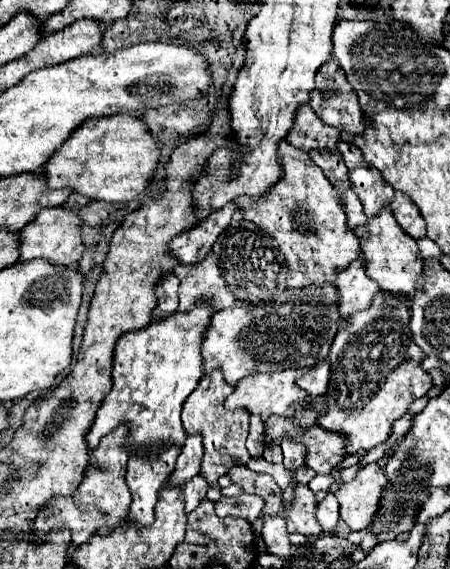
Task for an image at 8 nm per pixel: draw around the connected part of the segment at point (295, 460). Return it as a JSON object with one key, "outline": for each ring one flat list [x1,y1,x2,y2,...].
{"outline":[[283,438,279,446,281,446,281,450,283,450,283,456,285,456,285,460,283,460,285,468,289,468,291,472,295,472,297,468,301,468,301,466,305,464,307,448,305,448,303,444,299,444,299,442,293,442,293,440,289,440,289,438]]}

